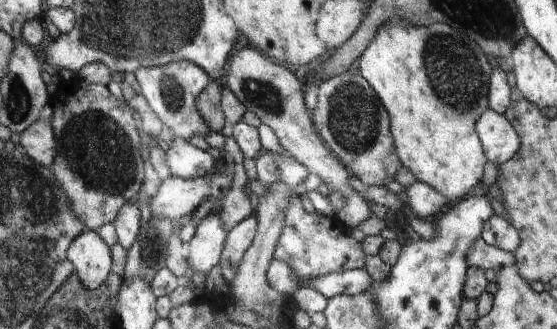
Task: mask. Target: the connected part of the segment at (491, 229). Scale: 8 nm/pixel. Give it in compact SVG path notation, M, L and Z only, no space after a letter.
M497 214L491 216L483 225L481 237L490 246L497 246L508 252L520 247L520 232L505 216Z

